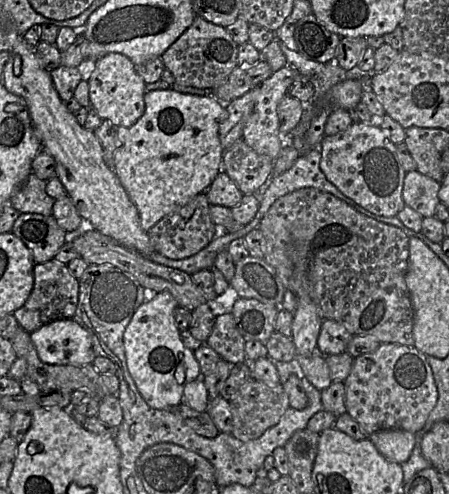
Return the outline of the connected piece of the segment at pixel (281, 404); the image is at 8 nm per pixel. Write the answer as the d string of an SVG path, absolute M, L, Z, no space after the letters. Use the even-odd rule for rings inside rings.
M255 379L246 382L228 402L233 419L231 433L241 441L259 438L266 430L276 425L290 407L289 397L282 384L268 386Z

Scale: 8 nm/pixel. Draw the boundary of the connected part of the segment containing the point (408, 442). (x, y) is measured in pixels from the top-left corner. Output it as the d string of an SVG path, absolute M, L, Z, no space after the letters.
M403 429L378 430L368 439L386 459L399 464L410 458L416 443L415 433Z

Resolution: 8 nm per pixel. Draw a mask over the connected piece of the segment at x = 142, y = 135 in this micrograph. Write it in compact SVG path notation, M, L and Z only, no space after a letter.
M174 90L145 93L145 112L131 127L118 127L114 172L136 206L143 230L186 205L210 187L222 171L224 149L219 130L228 117L226 105L211 94L199 96Z

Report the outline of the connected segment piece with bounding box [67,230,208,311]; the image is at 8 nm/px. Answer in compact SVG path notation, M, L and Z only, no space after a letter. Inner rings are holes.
M97 230L83 232L74 238L70 238L67 234L67 241L72 242L74 250L88 265L111 264L131 274L144 288L150 288L158 293L168 291L179 305L190 311L208 302L202 290L196 286L188 273L150 261L146 256L123 247Z

